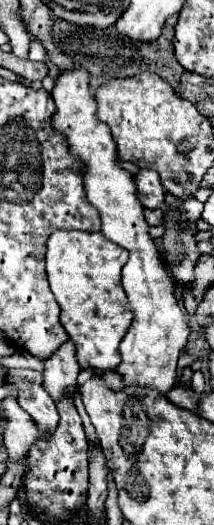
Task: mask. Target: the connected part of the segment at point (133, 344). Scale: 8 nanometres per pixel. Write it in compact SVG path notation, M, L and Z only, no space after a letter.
M83 67L61 71L51 93L57 107L53 129L67 139L69 153L83 165L81 175L85 179L85 193L101 215L103 237L129 251L129 259L123 267L123 289L135 317L119 347L121 365L117 373L123 375L127 385L137 383L165 393L175 385L177 359L189 337L187 315L175 297L177 283L169 279L169 267L165 267L161 251L149 233L151 225L145 221L145 207L137 197L137 179L121 167L109 127L95 117L95 99L89 93L89 81L91 75Z

